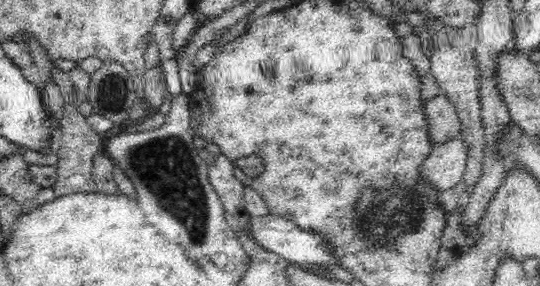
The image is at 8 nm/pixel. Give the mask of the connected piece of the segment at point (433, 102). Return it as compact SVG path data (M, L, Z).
M441 92L425 104L429 136L435 144L446 143L461 133L462 124L454 104Z

